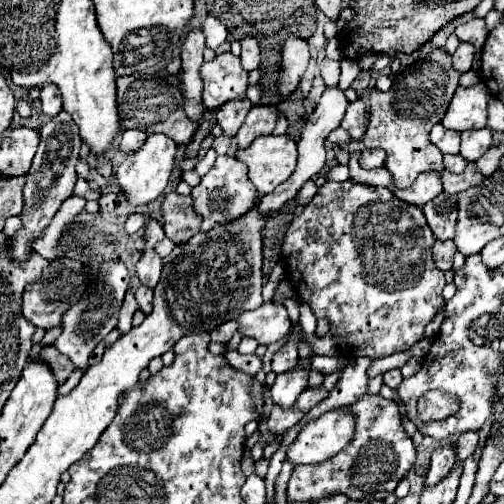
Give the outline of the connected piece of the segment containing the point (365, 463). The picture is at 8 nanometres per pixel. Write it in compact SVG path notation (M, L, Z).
M368 395L368 399L354 403L350 411L356 415L356 433L348 449L316 465L298 465L288 481L288 503L314 503L334 493L342 493L348 499L386 499L388 493L396 489L398 481L412 469L416 449L402 427L396 401L388 401L382 395Z

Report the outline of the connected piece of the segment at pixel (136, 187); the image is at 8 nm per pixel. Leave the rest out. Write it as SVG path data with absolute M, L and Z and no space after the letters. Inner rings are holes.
M160 133L148 135L146 143L138 151L130 153L116 169L116 181L118 181L120 189L122 189L122 193L134 205L146 205L146 203L154 201L170 181L170 173L174 169L176 151L178 151L178 143L174 139L170 139L166 135L160 135Z

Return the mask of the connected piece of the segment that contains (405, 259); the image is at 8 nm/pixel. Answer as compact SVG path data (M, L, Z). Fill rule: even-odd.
M348 179L344 183L326 181L318 189L314 199L304 207L304 211L300 215L296 215L292 219L292 223L288 225L288 231L286 231L286 237L282 243L282 265L284 265L284 275L286 275L288 283L292 285L294 293L298 295L298 299L302 299L306 305L310 305L316 319L328 319L330 335L336 339L340 355L344 355L348 359L364 357L364 355L376 359L376 357L386 357L386 355L410 349L416 341L420 341L424 337L424 327L434 319L436 309L440 305L444 305L442 289L444 289L446 281L444 281L444 273L440 269L436 269L436 265L432 261L432 251L430 251L432 245L434 245L434 235L432 235L420 207L400 201L386 187L372 187L372 185L364 185L364 183L354 183L352 179Z

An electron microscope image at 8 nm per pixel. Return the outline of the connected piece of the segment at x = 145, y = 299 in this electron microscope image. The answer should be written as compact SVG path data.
M140 285L134 295L136 295L136 301L138 301L138 307L144 313L150 313L152 311L152 295L154 295L154 291L150 287L146 287L146 285Z

